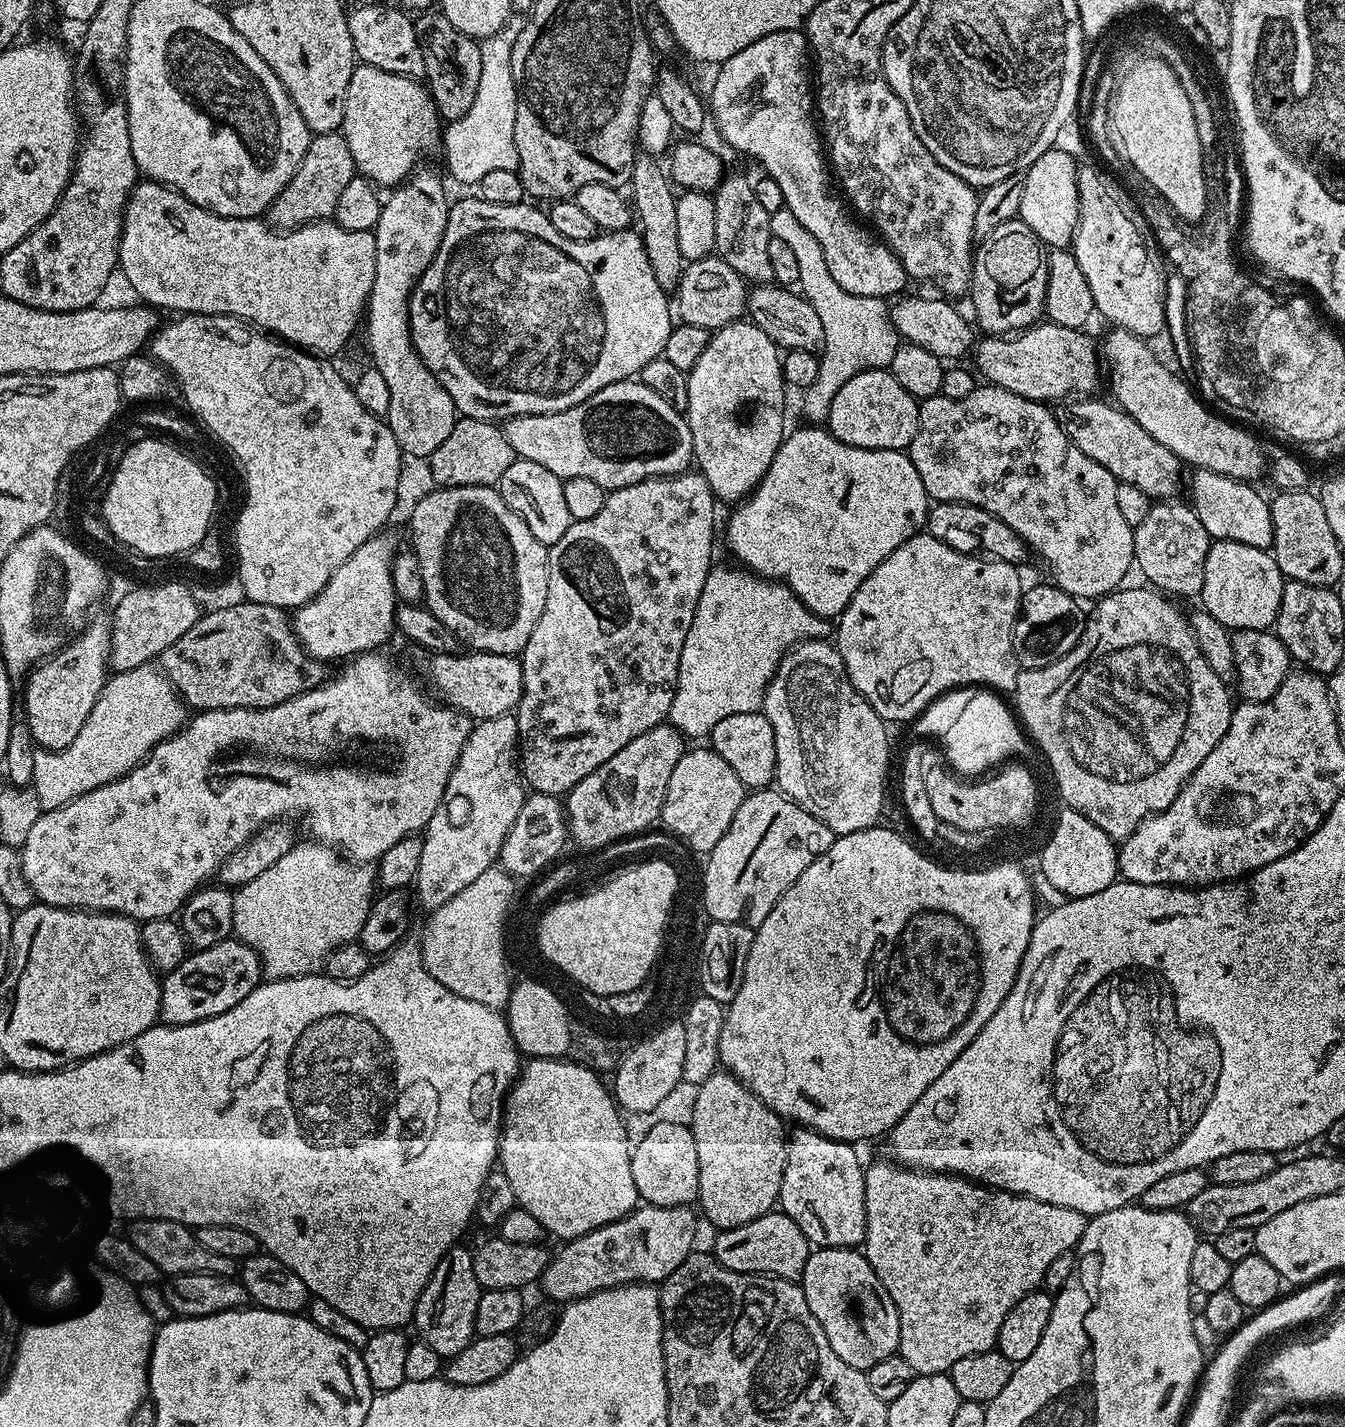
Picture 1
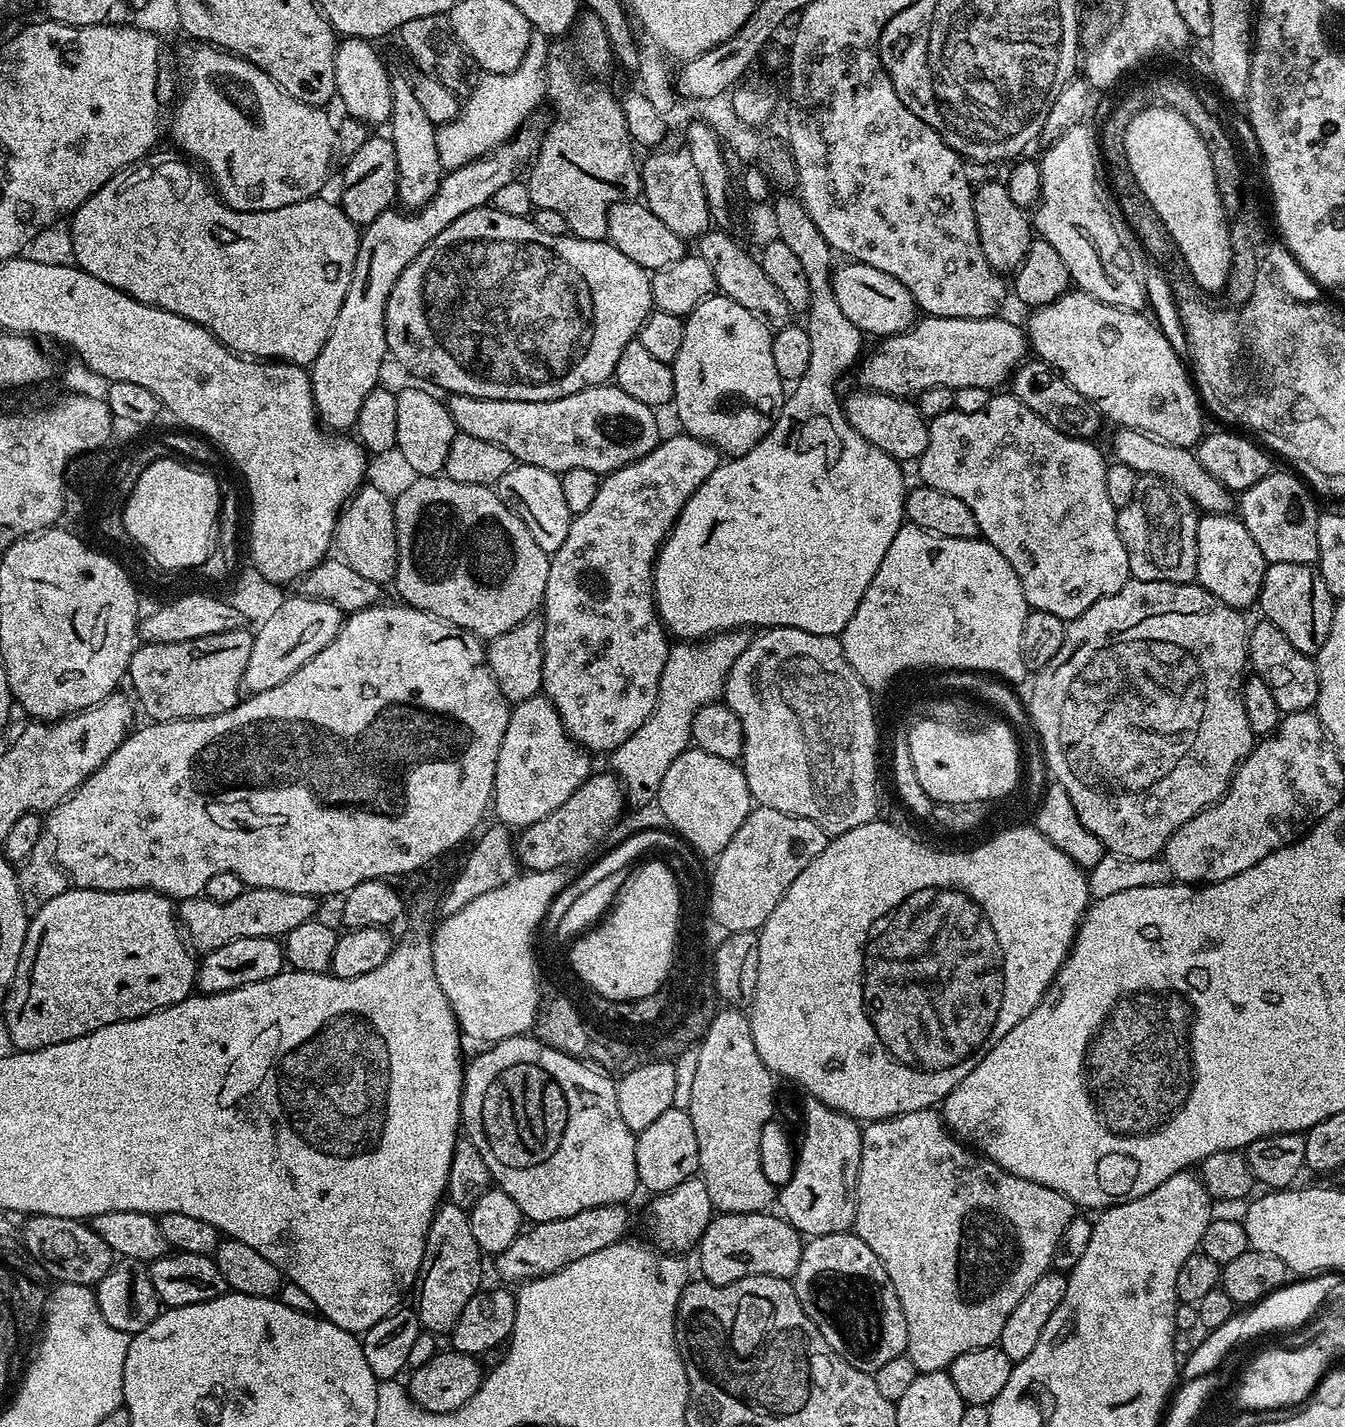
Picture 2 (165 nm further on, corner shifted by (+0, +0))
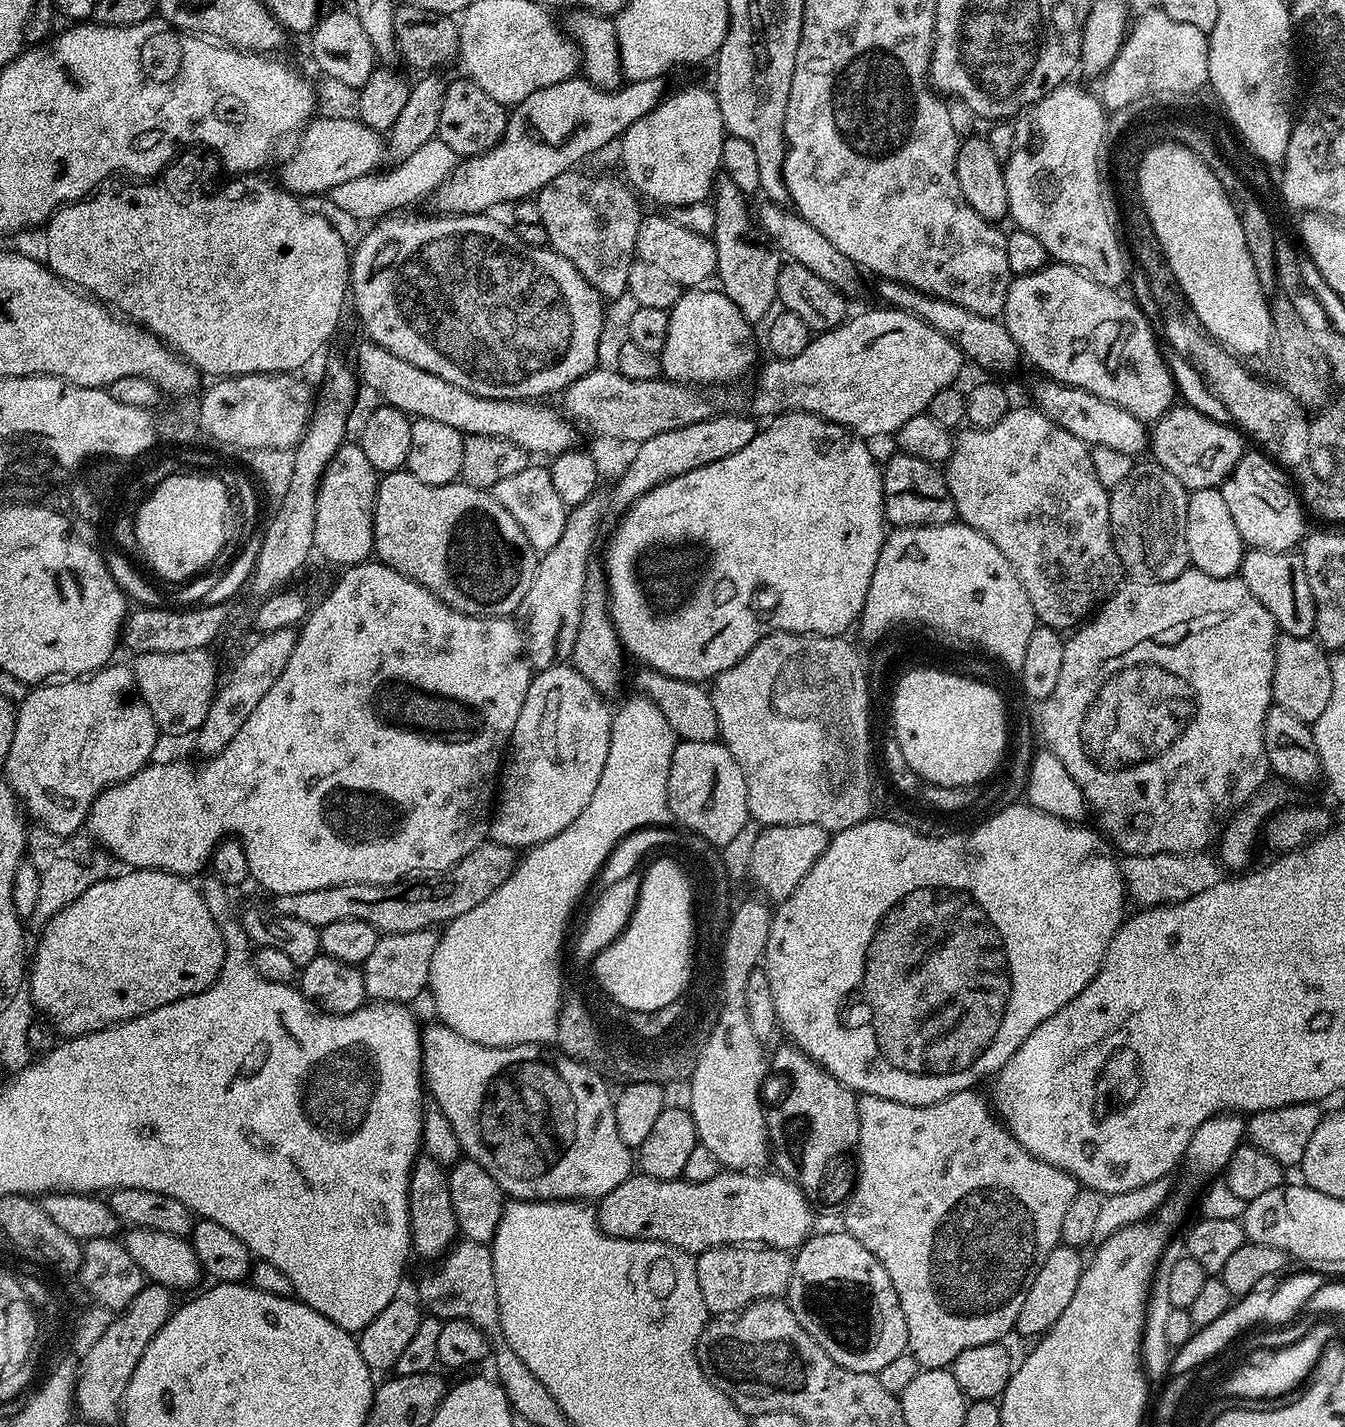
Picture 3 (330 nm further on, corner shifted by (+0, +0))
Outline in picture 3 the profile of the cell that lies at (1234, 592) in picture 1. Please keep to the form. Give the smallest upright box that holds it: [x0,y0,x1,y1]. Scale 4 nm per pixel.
[1186,488,1246,578]

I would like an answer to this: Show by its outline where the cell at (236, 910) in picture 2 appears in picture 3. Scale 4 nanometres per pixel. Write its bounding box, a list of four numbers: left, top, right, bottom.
[274,842,517,934]

